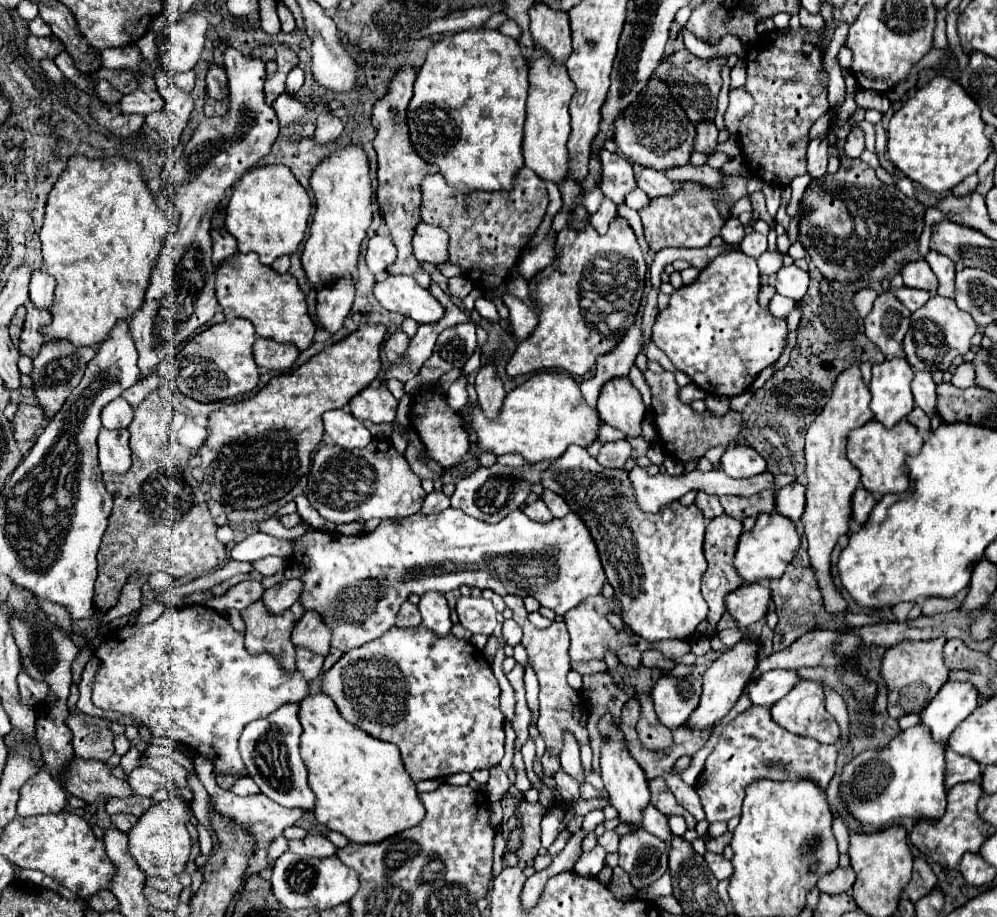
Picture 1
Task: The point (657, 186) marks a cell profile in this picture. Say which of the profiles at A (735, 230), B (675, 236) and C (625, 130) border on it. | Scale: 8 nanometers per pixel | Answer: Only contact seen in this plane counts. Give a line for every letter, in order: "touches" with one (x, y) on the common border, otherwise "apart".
A: apart
B: touches (671, 194)
C: touches (653, 168)

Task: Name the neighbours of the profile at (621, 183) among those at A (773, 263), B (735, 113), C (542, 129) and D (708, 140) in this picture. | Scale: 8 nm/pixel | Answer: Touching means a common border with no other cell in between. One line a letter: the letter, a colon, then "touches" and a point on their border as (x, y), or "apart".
A: apart
B: apart
C: apart
D: apart

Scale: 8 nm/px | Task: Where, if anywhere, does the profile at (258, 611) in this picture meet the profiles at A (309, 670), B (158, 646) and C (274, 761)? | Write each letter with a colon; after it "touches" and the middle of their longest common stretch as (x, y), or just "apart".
A: touches (295, 658)
B: touches (266, 652)
C: apart

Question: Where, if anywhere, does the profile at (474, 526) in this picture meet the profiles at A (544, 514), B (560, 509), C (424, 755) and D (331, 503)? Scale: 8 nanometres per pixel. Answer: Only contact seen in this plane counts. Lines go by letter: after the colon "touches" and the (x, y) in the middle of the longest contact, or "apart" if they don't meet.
A: touches (535, 520)
B: touches (563, 516)
C: touches (371, 641)
D: touches (410, 515)

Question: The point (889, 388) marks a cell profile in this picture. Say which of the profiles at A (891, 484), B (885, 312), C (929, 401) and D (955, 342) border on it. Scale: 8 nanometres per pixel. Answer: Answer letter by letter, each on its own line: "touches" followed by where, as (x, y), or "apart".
A: touches (887, 426)
B: touches (896, 356)
C: touches (912, 391)
D: touches (910, 365)

